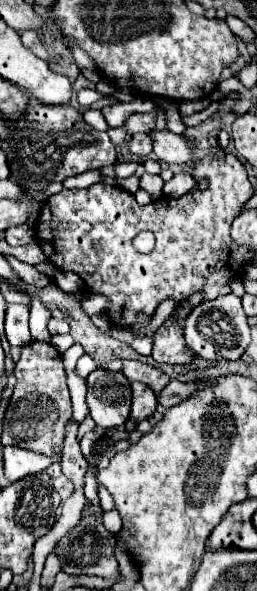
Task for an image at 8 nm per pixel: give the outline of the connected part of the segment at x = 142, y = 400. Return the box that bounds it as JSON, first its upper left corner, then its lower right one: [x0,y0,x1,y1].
[125,381,157,433]

